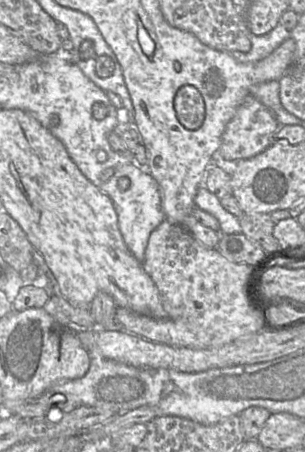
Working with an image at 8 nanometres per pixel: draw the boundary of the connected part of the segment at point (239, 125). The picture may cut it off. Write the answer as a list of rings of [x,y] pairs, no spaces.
[[[249,95],[237,108],[222,135],[217,158],[248,159],[271,145],[271,136],[281,125],[272,111]]]

